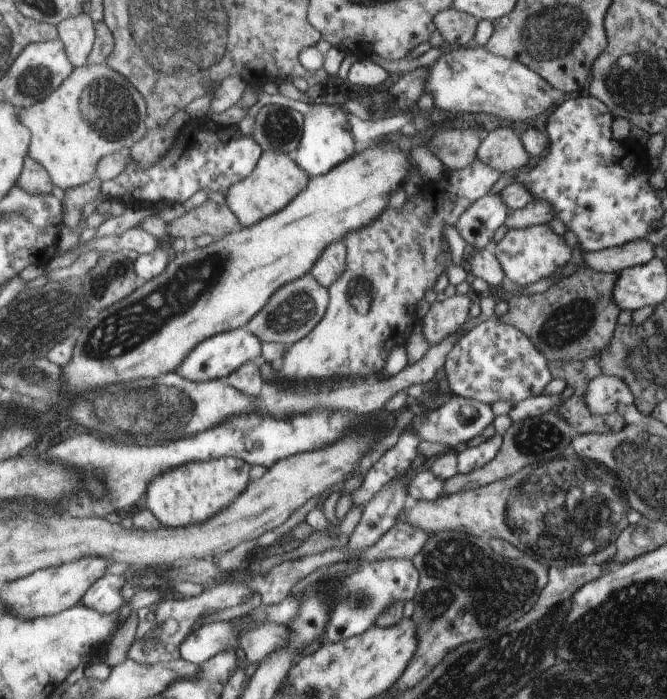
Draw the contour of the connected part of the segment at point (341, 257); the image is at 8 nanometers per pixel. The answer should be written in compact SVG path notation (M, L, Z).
M343 240L336 241L336 244L328 245L328 254L320 258L320 262L315 262L311 273L315 275L322 286L329 287L335 284L346 268L347 245Z

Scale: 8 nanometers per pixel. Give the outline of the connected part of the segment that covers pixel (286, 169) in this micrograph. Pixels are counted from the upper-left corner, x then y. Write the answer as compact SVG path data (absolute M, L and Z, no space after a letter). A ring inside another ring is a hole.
M280 148L265 150L262 160L258 162L252 174L227 190L226 205L236 213L240 226L255 226L263 218L270 217L274 212L278 213L279 210L286 208L307 188L310 178L307 171L293 158L292 149L284 150L284 152Z

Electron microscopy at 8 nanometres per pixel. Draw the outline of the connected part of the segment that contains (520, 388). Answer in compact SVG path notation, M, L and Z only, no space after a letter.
M495 315L468 331L447 354L445 362L446 382L451 394L465 399L493 405L498 401L519 403L521 400L542 395L546 385L553 379L548 358L546 358L532 341L516 327L501 324Z

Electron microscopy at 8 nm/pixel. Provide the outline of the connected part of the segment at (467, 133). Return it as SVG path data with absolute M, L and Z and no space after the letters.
M439 128L431 134L429 149L443 162L447 170L460 170L477 157L480 128Z

